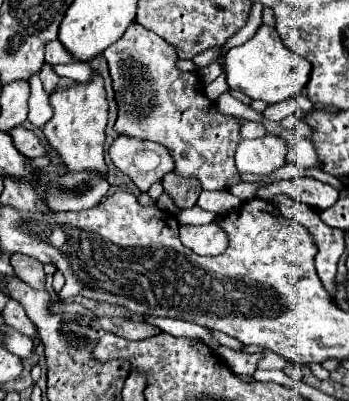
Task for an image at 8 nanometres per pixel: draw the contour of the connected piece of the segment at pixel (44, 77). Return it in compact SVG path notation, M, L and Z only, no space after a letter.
M45 63L45 65L41 67L39 77L41 77L41 83L43 83L43 87L45 87L45 91L47 91L47 93L51 93L51 91L53 91L53 87L55 87L55 83L59 81L59 75L53 71L53 67L51 67L49 63Z

